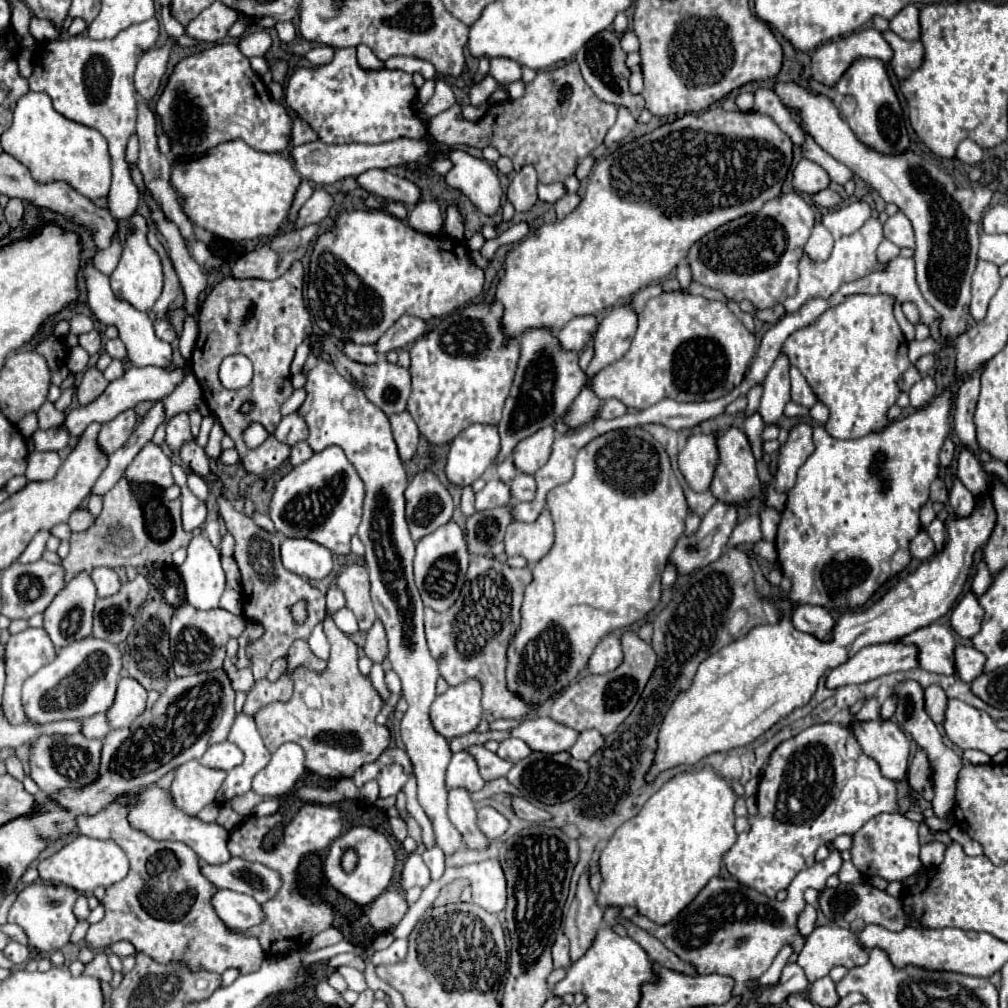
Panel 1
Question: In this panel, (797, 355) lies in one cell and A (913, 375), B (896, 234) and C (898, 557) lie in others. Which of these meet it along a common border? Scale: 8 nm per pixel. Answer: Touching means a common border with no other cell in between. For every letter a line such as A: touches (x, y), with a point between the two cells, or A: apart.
A: touches (899, 378)
B: apart
C: touches (856, 437)

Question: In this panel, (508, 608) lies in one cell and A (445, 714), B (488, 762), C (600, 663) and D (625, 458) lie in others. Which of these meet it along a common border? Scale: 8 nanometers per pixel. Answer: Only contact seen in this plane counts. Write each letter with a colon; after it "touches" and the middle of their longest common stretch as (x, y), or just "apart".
A: touches (481, 689)
B: apart
C: apart
D: touches (511, 642)

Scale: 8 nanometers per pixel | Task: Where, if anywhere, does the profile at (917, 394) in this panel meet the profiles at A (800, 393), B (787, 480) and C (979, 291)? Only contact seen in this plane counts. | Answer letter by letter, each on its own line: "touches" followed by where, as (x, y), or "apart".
A: apart
B: apart
C: apart

